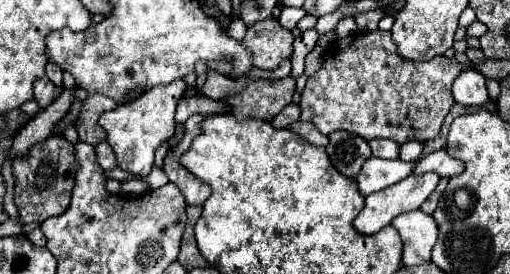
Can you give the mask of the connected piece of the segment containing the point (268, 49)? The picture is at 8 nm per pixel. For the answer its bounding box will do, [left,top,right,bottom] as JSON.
[241,17,293,71]

